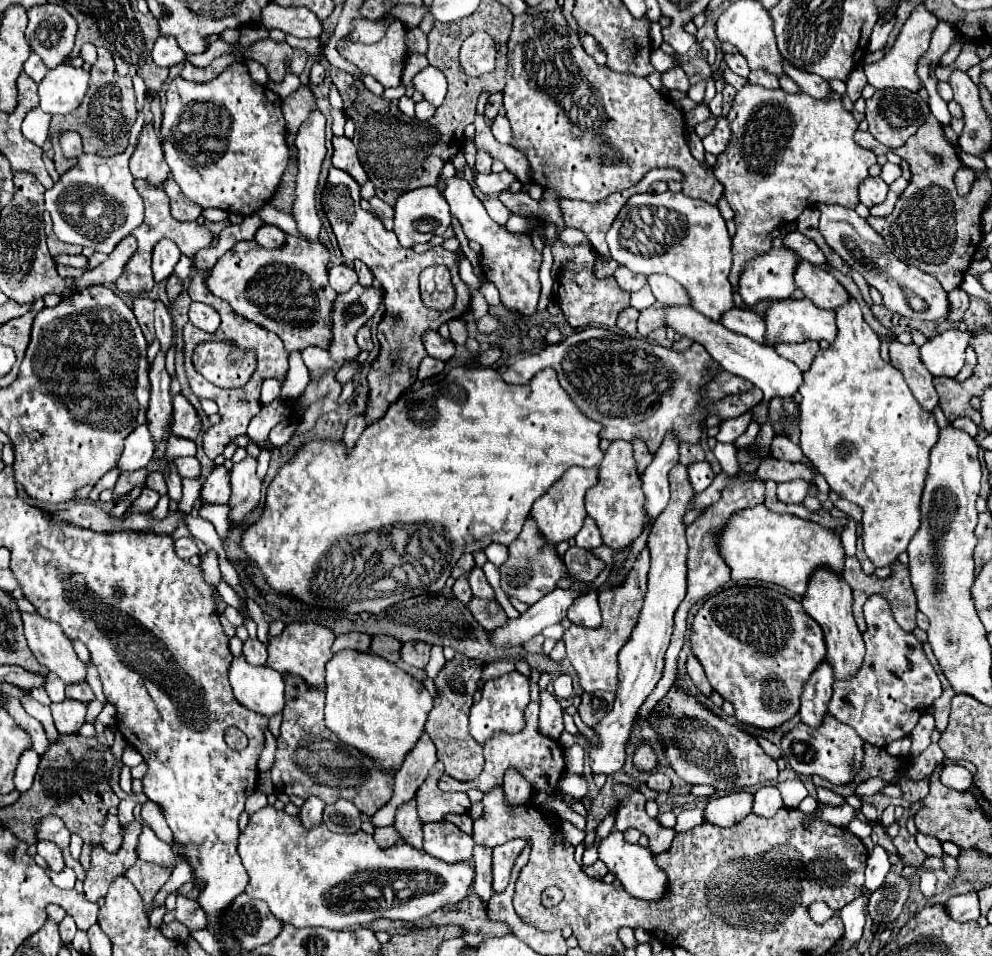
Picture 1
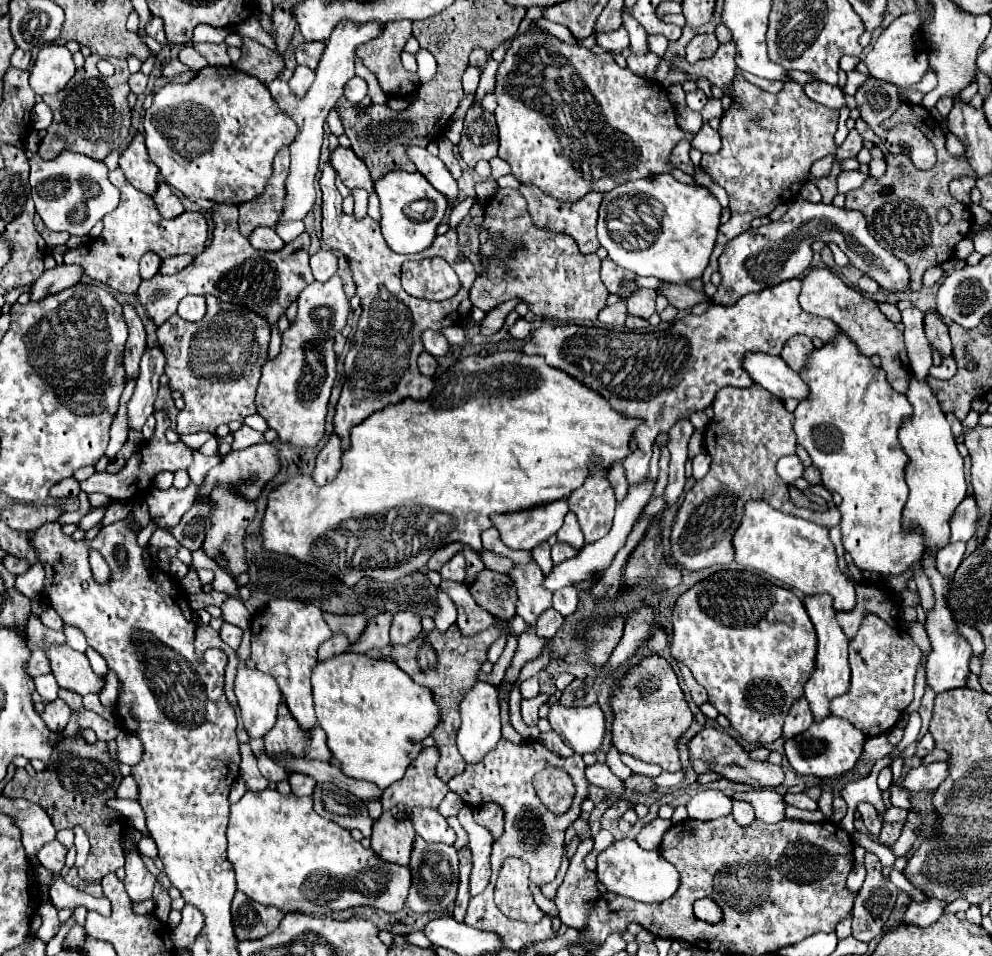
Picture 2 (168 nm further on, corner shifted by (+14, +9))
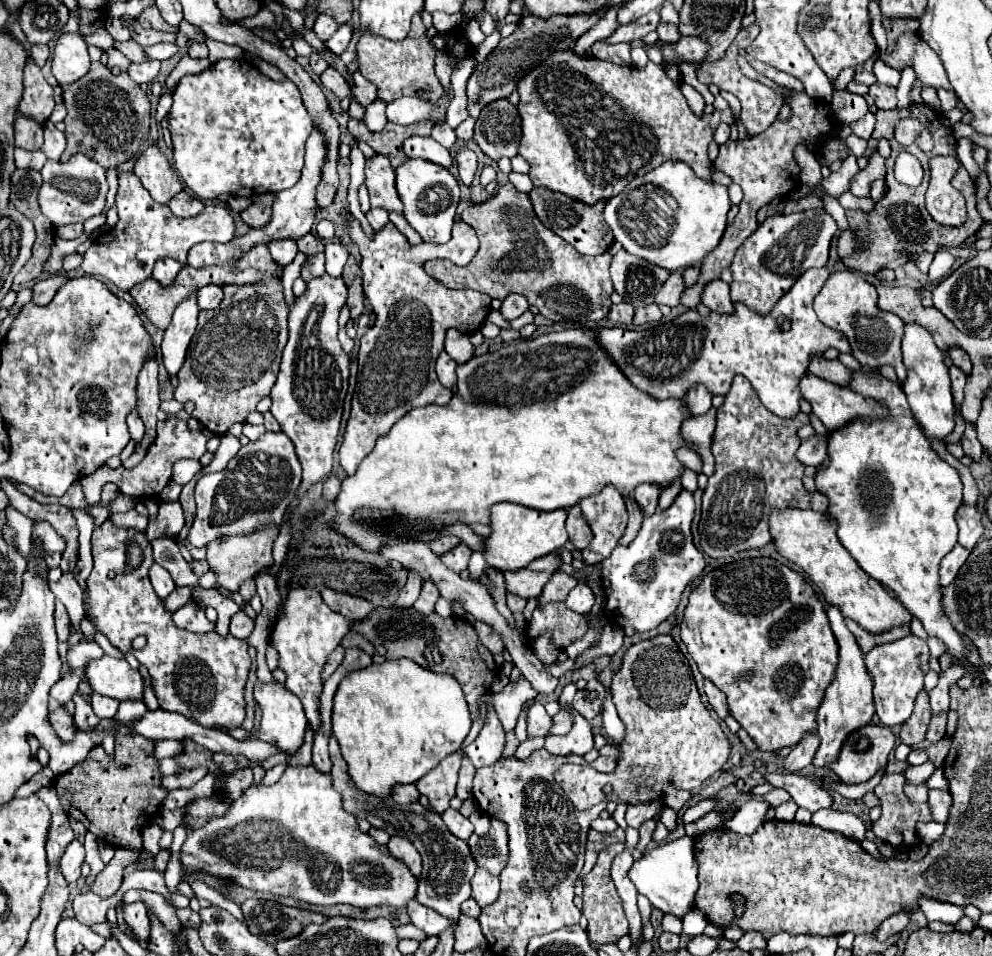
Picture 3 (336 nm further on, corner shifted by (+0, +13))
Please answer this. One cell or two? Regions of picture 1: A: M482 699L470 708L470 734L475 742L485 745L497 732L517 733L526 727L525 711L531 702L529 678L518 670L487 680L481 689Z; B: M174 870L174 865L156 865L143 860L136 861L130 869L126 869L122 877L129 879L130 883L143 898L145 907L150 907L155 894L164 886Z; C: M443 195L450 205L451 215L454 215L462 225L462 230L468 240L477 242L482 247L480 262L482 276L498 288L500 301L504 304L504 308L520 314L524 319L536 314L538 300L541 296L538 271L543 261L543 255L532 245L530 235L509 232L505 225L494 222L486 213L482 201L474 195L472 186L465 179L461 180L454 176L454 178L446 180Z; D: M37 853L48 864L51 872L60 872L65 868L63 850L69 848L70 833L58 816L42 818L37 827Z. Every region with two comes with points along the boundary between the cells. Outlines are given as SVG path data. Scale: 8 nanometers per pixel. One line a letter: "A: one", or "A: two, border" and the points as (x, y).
A: one
B: one
C: one
D: two, border (39, 840), (50, 839), (62, 851)

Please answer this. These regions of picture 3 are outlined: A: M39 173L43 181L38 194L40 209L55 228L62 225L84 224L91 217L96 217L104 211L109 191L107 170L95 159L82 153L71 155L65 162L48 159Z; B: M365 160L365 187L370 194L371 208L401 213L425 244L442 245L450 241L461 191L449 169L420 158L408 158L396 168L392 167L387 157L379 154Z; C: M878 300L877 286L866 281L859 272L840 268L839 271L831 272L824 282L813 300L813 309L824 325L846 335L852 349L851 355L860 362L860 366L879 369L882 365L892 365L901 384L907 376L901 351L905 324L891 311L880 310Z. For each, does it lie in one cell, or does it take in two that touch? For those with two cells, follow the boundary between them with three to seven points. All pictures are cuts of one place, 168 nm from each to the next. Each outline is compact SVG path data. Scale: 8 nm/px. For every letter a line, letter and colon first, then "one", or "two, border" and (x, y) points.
A: one
B: two, border (395, 168), (394, 186), (402, 203), (401, 214)
C: one

